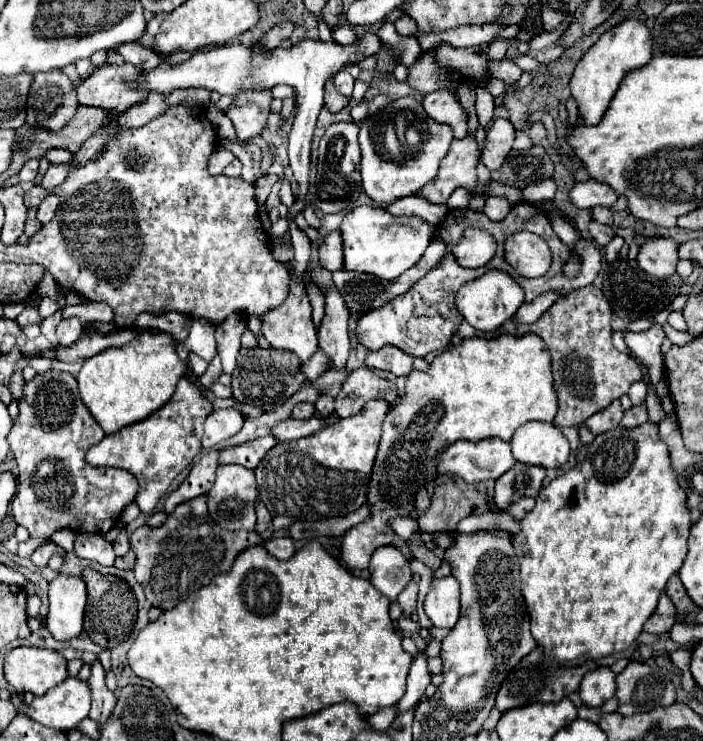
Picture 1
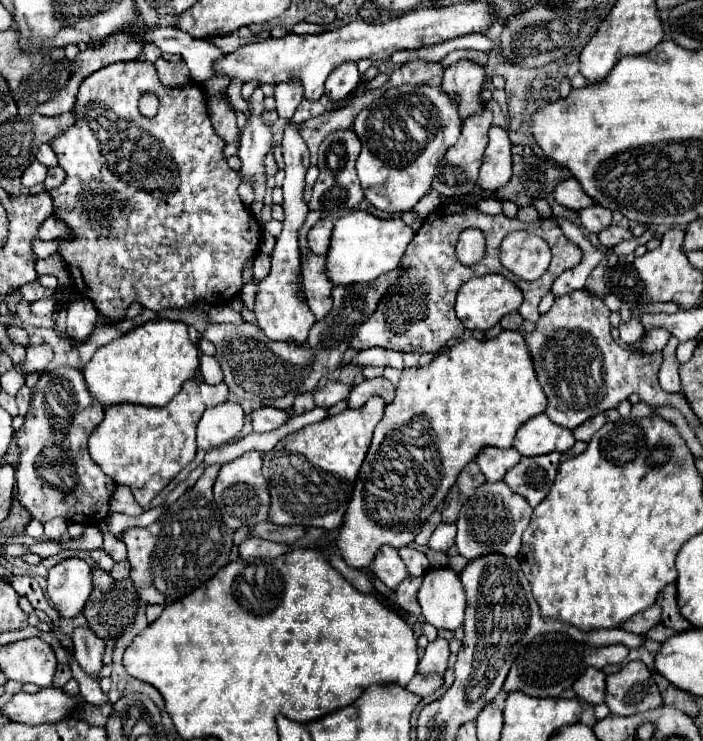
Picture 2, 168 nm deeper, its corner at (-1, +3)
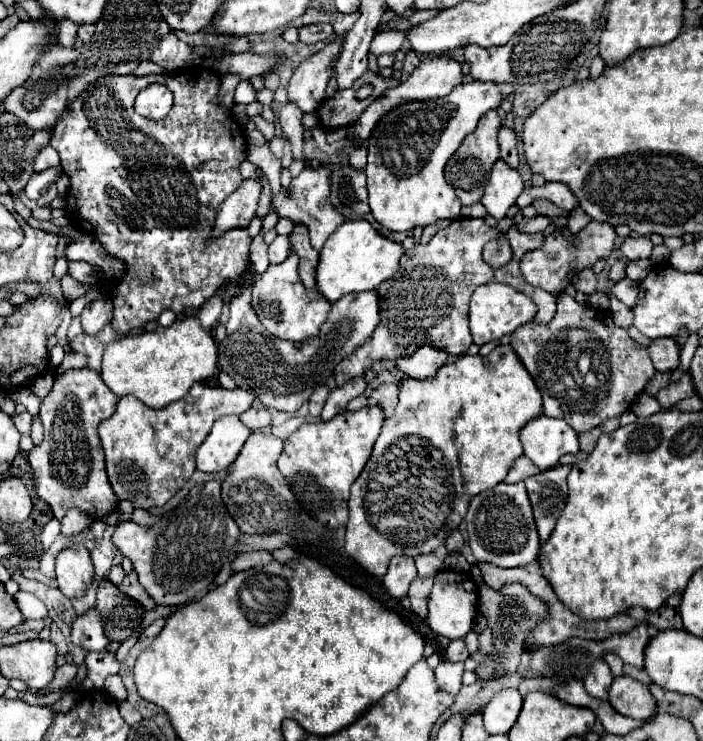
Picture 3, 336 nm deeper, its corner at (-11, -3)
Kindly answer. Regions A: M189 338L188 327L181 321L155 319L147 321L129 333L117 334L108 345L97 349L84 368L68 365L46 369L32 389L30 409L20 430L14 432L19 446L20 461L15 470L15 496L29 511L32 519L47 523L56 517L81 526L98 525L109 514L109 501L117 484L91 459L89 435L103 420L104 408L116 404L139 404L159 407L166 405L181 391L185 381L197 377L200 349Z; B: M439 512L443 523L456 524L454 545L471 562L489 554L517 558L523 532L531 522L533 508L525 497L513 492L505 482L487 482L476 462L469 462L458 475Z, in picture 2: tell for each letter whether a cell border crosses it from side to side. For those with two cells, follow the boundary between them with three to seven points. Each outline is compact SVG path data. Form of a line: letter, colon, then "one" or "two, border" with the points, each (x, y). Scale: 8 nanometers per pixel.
A: two, border (82, 368), (88, 390), (103, 408)
B: two, border (486, 482), (479, 485), (460, 507), (456, 523)

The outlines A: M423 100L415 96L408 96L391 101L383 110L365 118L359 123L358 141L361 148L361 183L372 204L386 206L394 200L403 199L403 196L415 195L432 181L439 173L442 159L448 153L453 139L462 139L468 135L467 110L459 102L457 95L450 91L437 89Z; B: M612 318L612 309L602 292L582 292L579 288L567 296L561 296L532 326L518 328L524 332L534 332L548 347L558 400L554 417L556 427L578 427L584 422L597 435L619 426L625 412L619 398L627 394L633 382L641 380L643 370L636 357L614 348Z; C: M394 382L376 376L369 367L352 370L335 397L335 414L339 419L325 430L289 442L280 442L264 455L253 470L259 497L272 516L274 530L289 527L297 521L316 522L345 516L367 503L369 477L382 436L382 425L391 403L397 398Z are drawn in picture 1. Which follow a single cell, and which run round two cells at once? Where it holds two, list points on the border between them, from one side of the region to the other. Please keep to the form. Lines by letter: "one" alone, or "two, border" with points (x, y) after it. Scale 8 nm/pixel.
A: two, border (421, 101), (423, 109), (434, 120), (446, 123), (451, 128), (455, 138)
B: two, border (618, 399), (614, 399), (601, 410), (591, 415), (585, 422)
C: two, border (390, 403), (384, 399), (371, 399), (357, 413), (339, 419)

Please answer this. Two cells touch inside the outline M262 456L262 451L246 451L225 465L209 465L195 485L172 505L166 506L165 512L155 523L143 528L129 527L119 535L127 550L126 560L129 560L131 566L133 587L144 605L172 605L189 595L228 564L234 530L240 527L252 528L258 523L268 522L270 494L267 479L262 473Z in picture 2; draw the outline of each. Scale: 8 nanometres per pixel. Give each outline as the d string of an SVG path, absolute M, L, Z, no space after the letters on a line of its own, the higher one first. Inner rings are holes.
M246 451L233 461L220 466L219 474L214 483L214 500L223 522L230 529L252 528L258 523L268 522L270 494L267 479L262 473L262 456L262 451Z
M209 465L195 485L172 505L166 506L165 512L157 518L155 523L143 528L129 527L119 535L127 550L126 560L129 560L131 566L130 578L133 587L144 605L172 605L205 584L215 573L220 572L225 564L228 564L229 551L233 547L234 529L225 525L214 500L214 483L219 471L219 465Z

